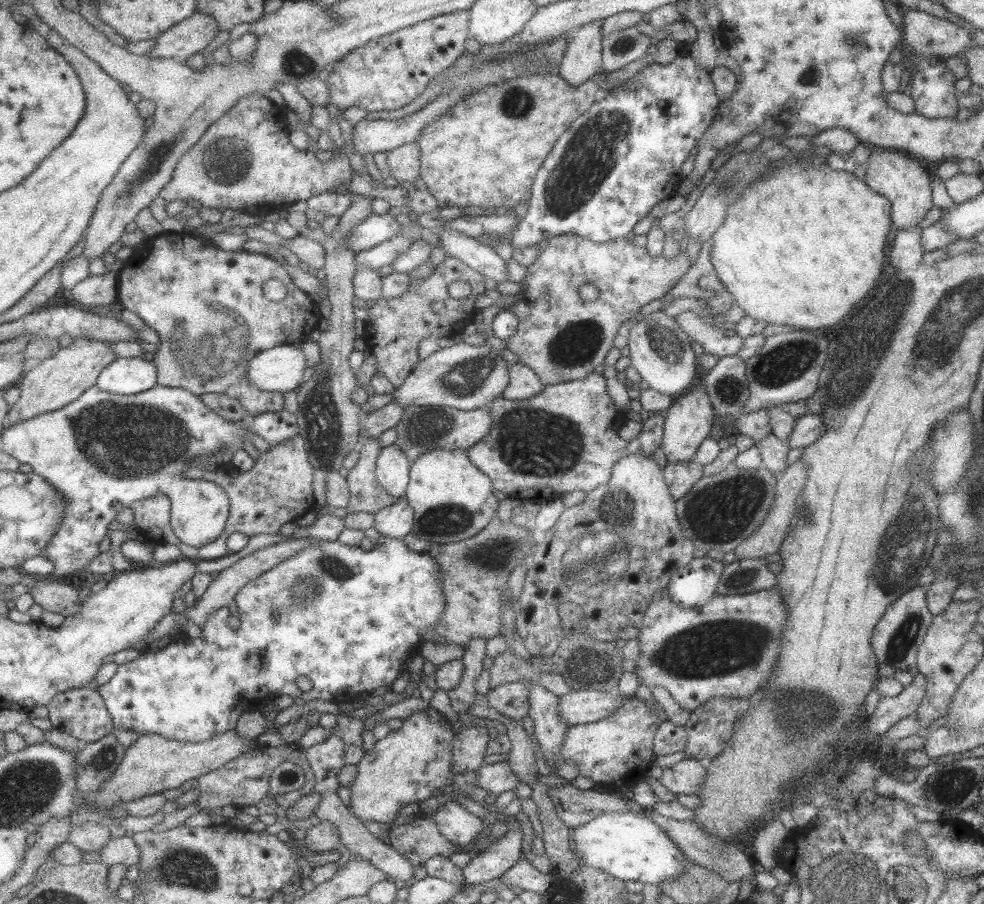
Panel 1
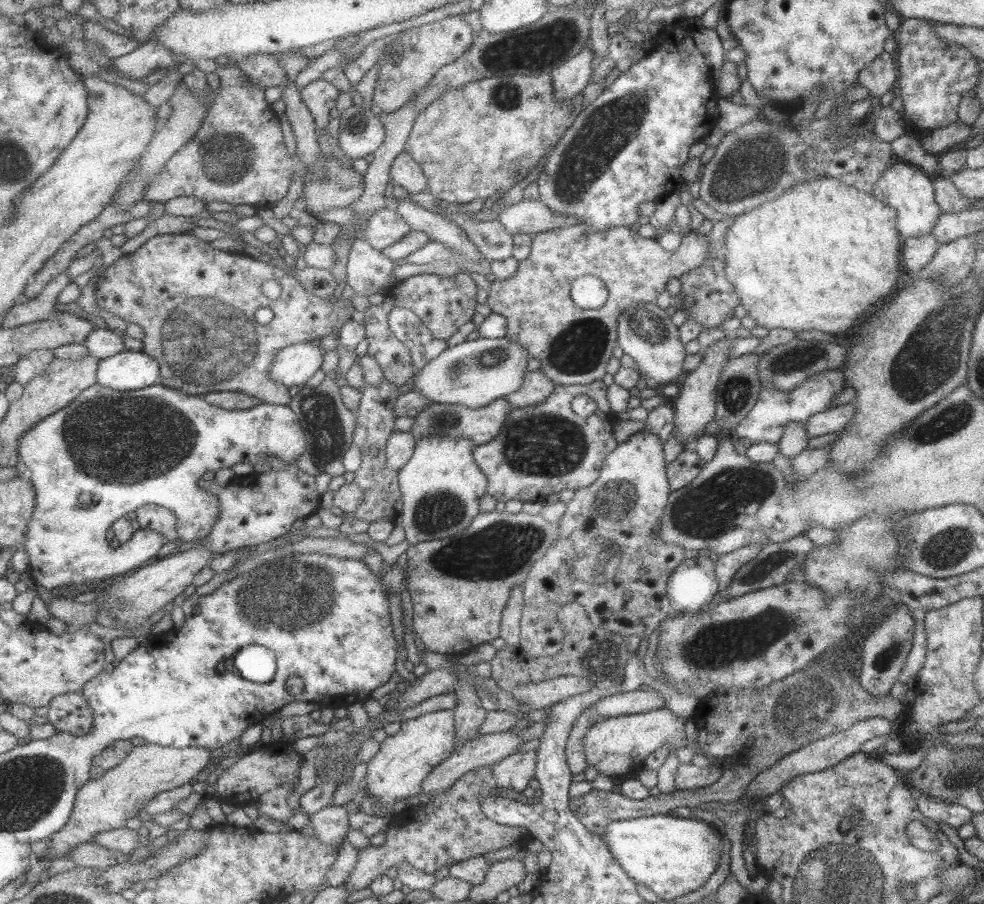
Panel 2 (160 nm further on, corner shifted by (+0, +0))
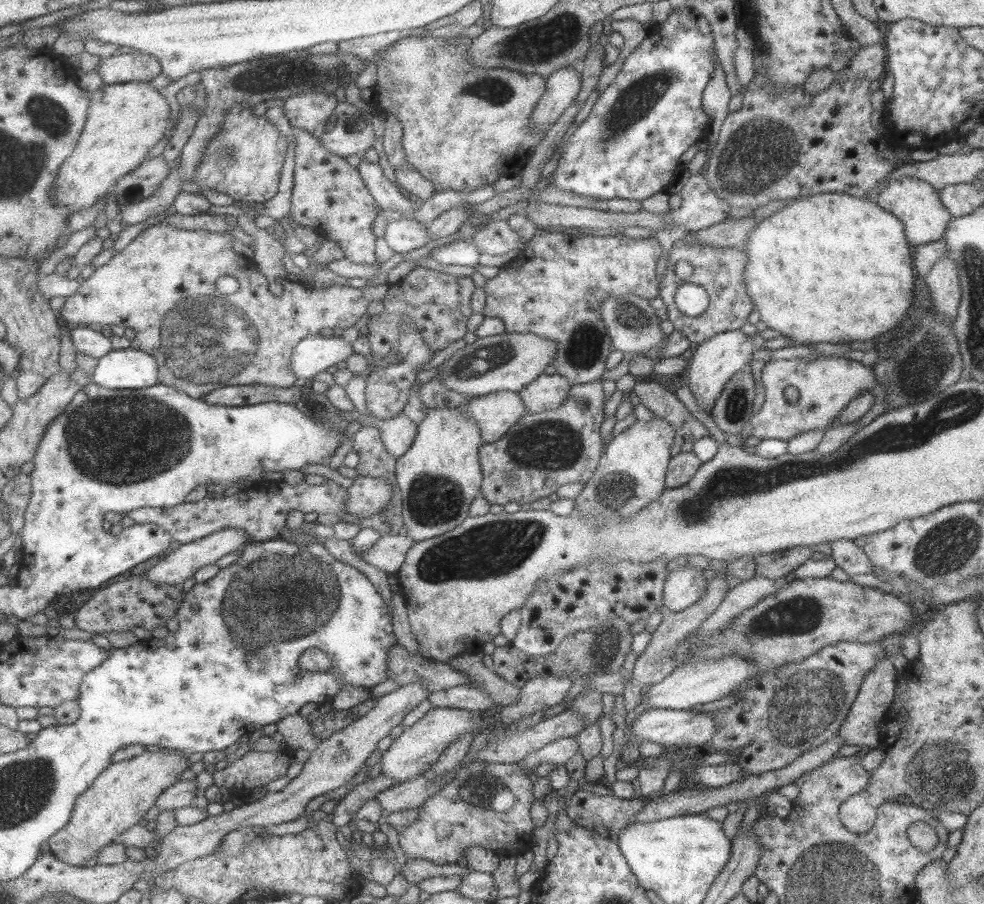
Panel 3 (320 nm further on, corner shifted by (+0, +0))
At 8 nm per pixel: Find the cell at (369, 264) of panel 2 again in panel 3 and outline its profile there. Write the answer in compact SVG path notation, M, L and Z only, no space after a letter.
M295 129L294 134L293 186L286 218L337 242L343 256L351 262L376 263L373 251L376 237L373 235L372 223L379 218L380 208L363 184L358 170L341 156L325 150L317 137L306 130Z

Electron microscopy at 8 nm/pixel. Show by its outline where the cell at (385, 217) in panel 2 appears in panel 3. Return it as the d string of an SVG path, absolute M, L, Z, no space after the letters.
M407 217L387 222L382 238L394 253L399 254L421 248L430 241L426 224Z

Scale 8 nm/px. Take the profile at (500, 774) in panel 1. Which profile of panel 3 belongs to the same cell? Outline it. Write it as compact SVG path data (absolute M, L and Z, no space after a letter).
M574 736L558 738L557 740L538 748L535 752L528 754L518 763L518 767L522 773L525 773L525 771L522 769L523 767L526 769L533 769L544 762L564 765L577 753L578 744L574 739Z

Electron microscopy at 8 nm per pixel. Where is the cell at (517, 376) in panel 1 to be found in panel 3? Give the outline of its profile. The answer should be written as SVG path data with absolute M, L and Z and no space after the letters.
M557 372L552 375L541 373L524 386L518 395L525 405L526 412L539 413L561 406L569 395L570 385L568 380Z

